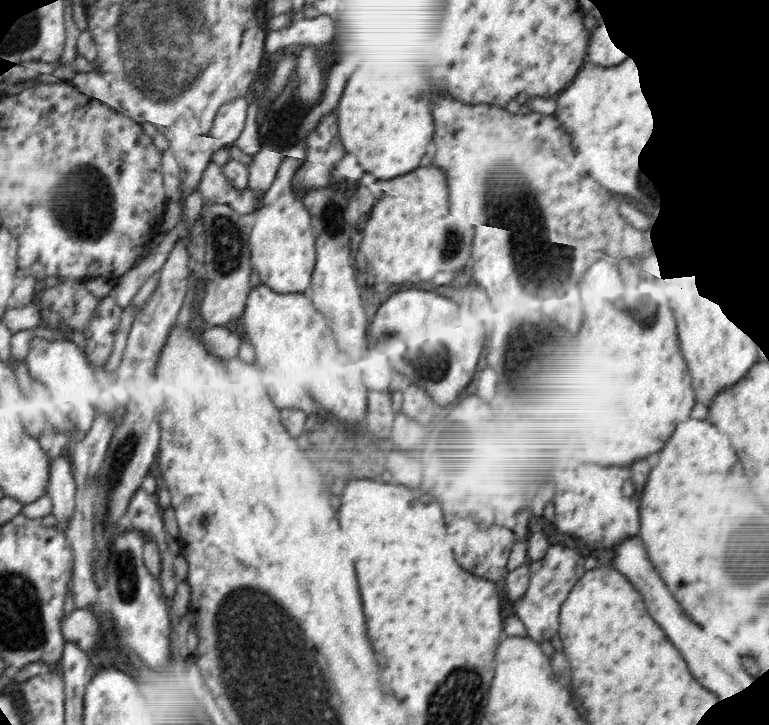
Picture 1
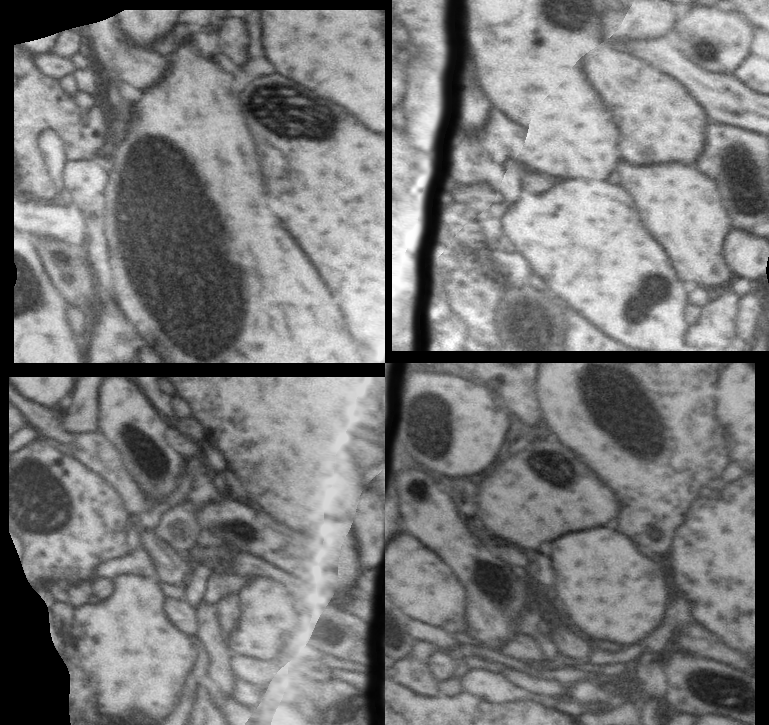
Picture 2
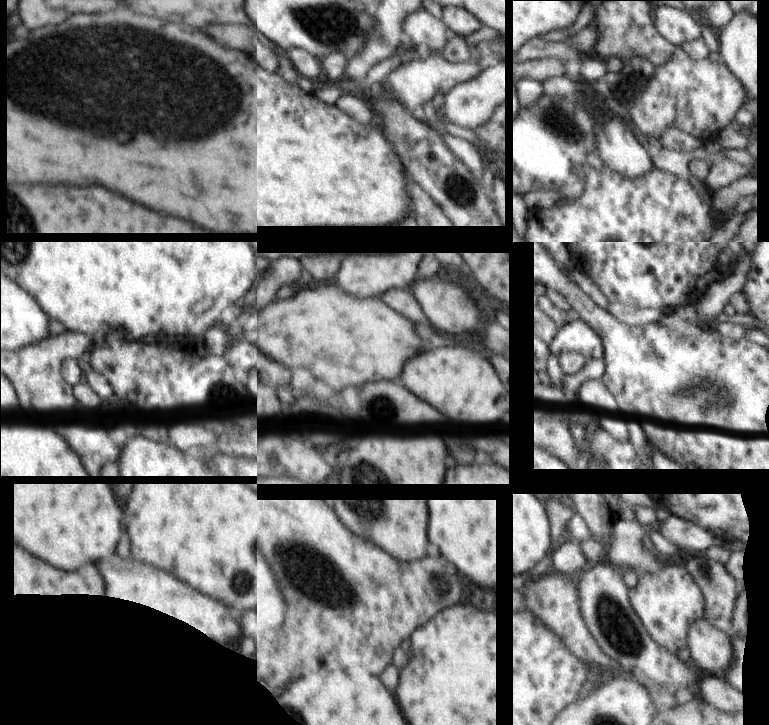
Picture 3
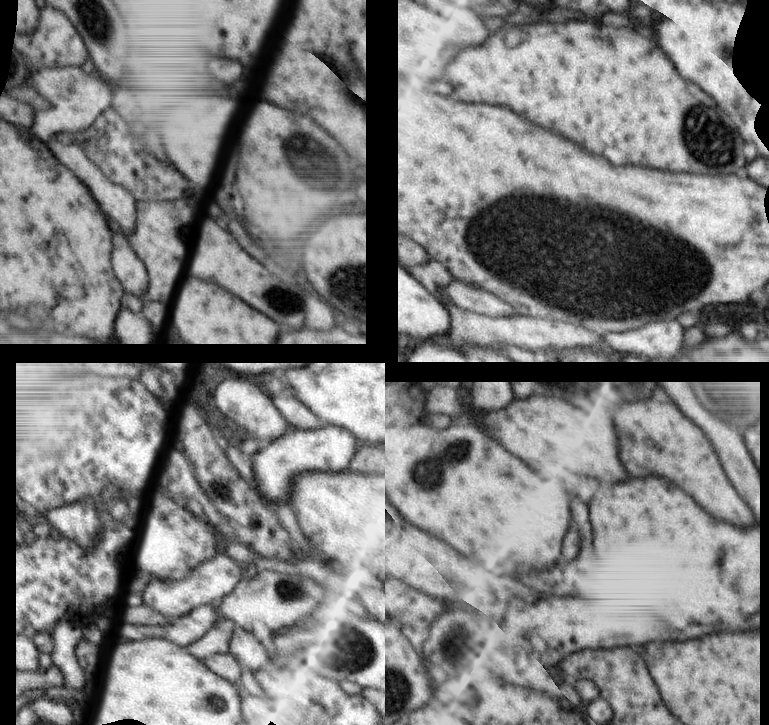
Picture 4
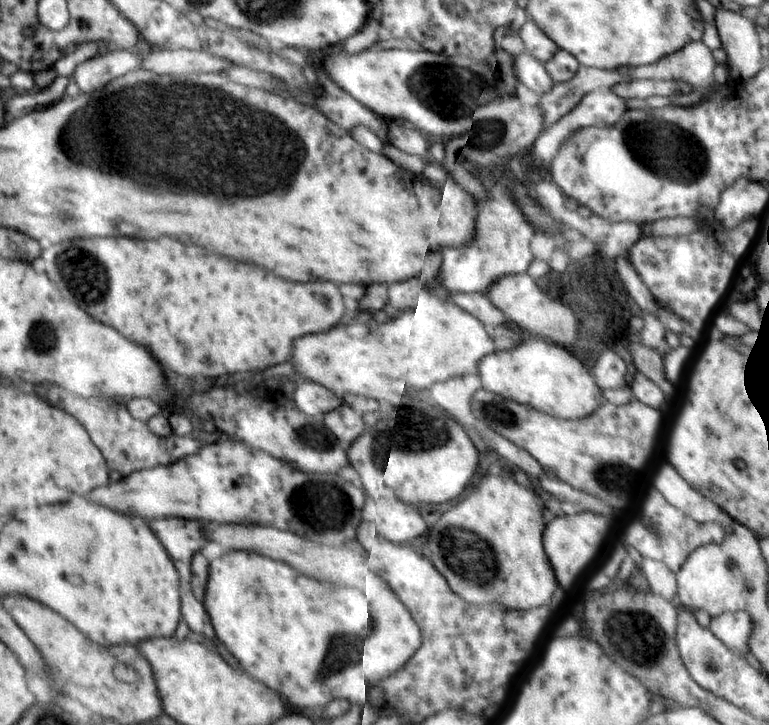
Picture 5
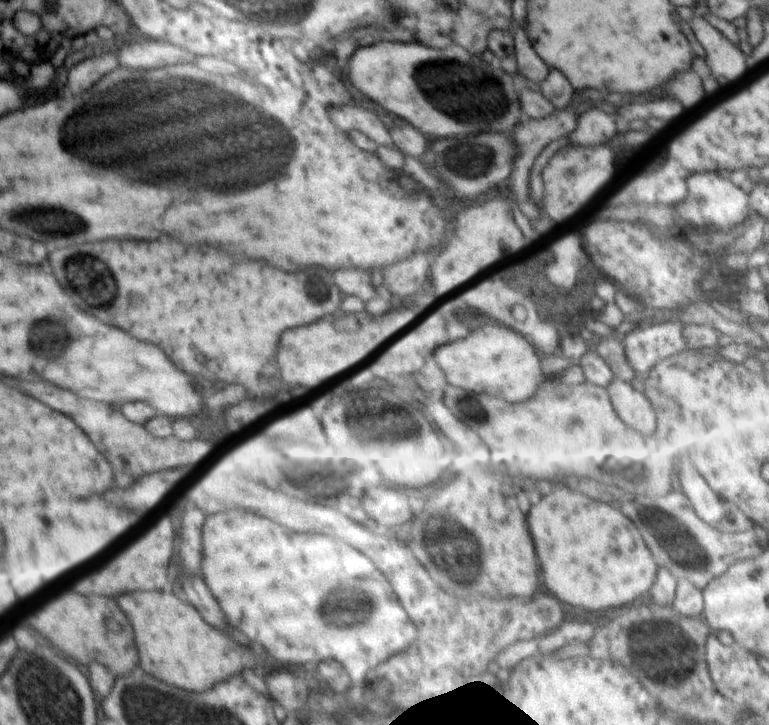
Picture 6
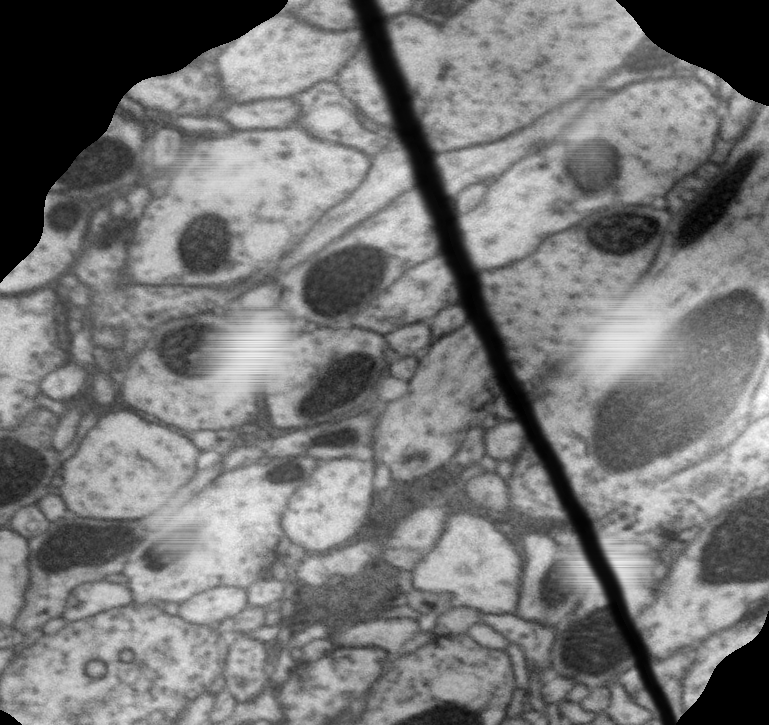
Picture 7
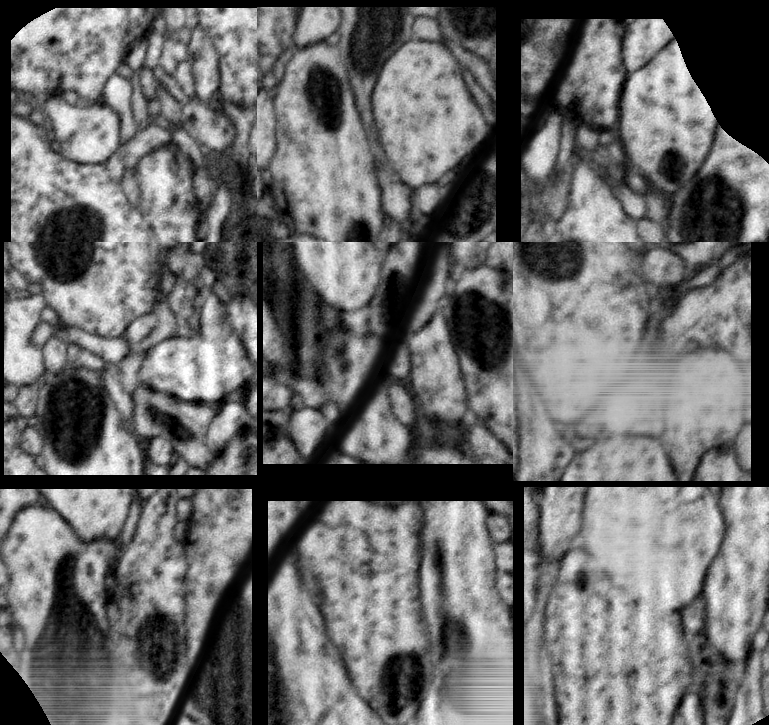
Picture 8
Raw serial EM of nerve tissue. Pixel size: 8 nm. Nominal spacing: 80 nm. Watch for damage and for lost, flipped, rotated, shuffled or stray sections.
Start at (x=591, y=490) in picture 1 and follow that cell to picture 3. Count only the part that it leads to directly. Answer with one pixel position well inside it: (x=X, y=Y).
(x=96, y=446)

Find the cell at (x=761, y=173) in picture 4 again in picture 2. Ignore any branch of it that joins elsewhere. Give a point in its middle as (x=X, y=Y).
(x=234, y=39)

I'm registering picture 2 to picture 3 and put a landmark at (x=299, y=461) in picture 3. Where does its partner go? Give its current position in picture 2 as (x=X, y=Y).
(x=519, y=398)

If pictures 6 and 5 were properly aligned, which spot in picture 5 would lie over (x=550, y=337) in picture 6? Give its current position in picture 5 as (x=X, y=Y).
(x=592, y=348)

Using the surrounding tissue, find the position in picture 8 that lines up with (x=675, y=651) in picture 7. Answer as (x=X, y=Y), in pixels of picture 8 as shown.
(x=20, y=541)

